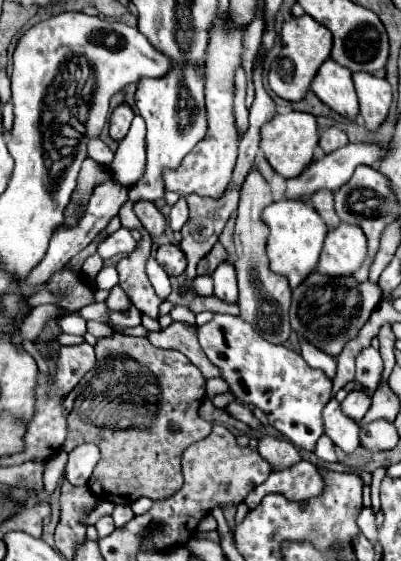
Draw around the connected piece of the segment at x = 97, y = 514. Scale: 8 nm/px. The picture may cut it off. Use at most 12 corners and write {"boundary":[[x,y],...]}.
{"boundary":[[101,501],[87,518],[87,524],[94,525],[98,519],[111,515],[115,504]]}

